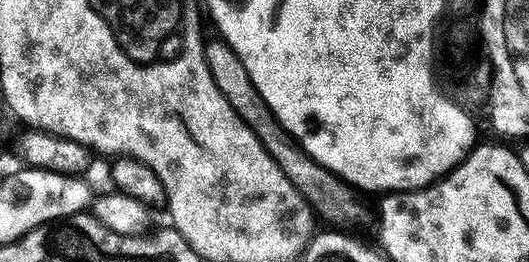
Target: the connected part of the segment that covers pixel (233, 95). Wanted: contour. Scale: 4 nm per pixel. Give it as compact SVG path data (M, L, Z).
M216 38L214 42L205 43L204 53L206 54L206 66L210 66L210 78L214 78L218 90L222 90L226 102L234 106L234 114L254 130L254 138L262 142L266 154L278 162L278 170L290 178L290 182L302 194L302 198L311 206L313 213L324 220L329 220L329 225L346 226L342 224L356 224L359 220L364 220L368 216L368 208L360 201L361 193L353 189L352 185L345 182L341 177L336 176L330 170L326 170L306 150L297 144L296 139L289 134L274 118L274 110L266 106L266 98L258 94L254 82L250 82L250 74L246 74L246 66L242 66L242 58L234 54L234 50L223 40Z

